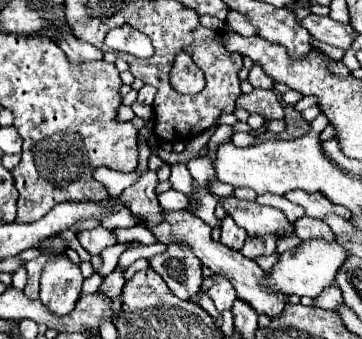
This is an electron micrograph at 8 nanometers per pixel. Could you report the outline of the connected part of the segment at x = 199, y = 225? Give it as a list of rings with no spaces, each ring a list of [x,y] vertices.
[[[163,210],[163,216],[165,216],[163,224],[159,224],[157,228],[151,230],[159,242],[167,244],[167,242],[175,240],[175,242],[189,244],[193,248],[193,252],[199,256],[199,260],[207,268],[211,268],[217,274],[227,276],[233,282],[233,286],[237,290],[237,298],[247,300],[247,304],[251,304],[251,308],[255,308],[257,314],[265,314],[265,316],[269,316],[273,320],[275,316],[279,316],[283,312],[283,308],[287,304],[287,298],[279,296],[277,292],[267,292],[267,284],[263,284],[263,280],[267,280],[267,274],[259,268],[257,262],[245,258],[241,252],[225,248],[221,242],[213,242],[211,240],[211,228],[201,218],[197,218],[197,216],[193,216],[193,214],[185,212],[185,210],[183,212],[167,212],[167,210]]]

